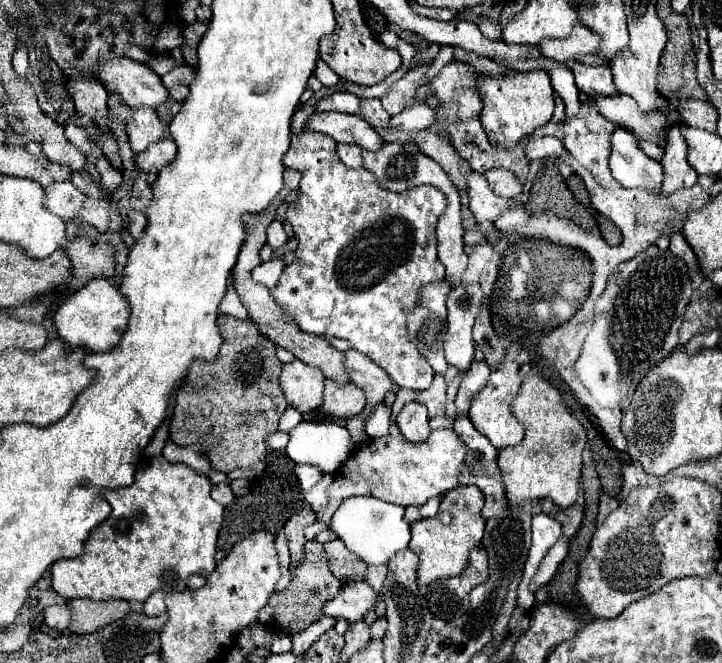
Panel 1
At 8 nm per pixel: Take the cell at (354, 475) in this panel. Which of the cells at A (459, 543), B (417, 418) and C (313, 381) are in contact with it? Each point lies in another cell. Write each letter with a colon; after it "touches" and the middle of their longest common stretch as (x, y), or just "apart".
A: touches (450, 489)
B: touches (416, 442)
C: apart

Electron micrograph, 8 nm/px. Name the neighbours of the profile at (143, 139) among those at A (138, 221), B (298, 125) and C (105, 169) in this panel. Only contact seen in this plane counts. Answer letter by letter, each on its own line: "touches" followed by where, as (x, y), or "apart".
A: apart
B: apart
C: apart

